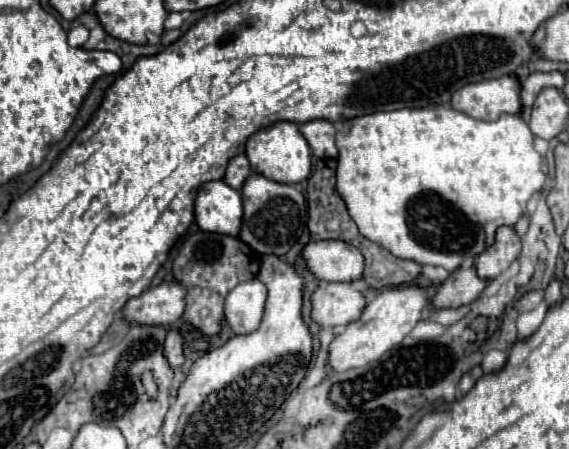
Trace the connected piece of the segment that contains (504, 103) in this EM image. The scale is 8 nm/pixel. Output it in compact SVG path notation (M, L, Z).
M516 77L484 79L464 85L452 95L452 107L474 119L496 121L502 113L520 113L520 83Z

